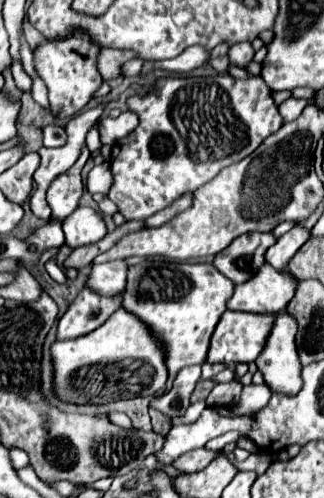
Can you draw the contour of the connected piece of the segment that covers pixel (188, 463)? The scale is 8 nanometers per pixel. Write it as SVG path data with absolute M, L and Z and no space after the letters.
M198 448L190 451L190 453L184 453L180 455L176 461L174 461L174 467L178 471L184 471L184 473L194 473L194 471L200 471L204 467L216 458L217 451L207 450L205 448Z

